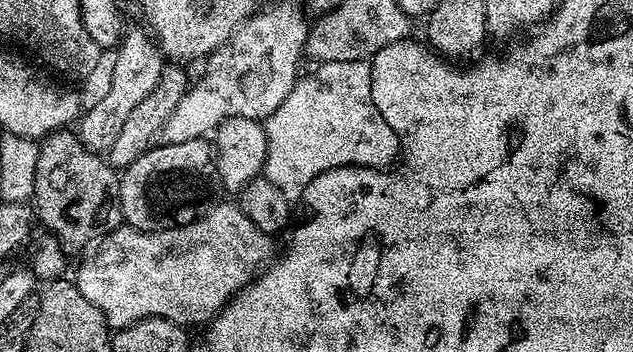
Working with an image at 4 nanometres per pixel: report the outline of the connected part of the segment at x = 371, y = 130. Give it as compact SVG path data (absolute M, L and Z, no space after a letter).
M334 60L321 62L308 75L294 82L287 99L265 120L268 139L263 176L283 191L291 201L301 200L302 193L315 178L340 166L358 165L370 168L387 168L401 154L401 141L388 126L381 111L372 99L371 67L369 60Z

